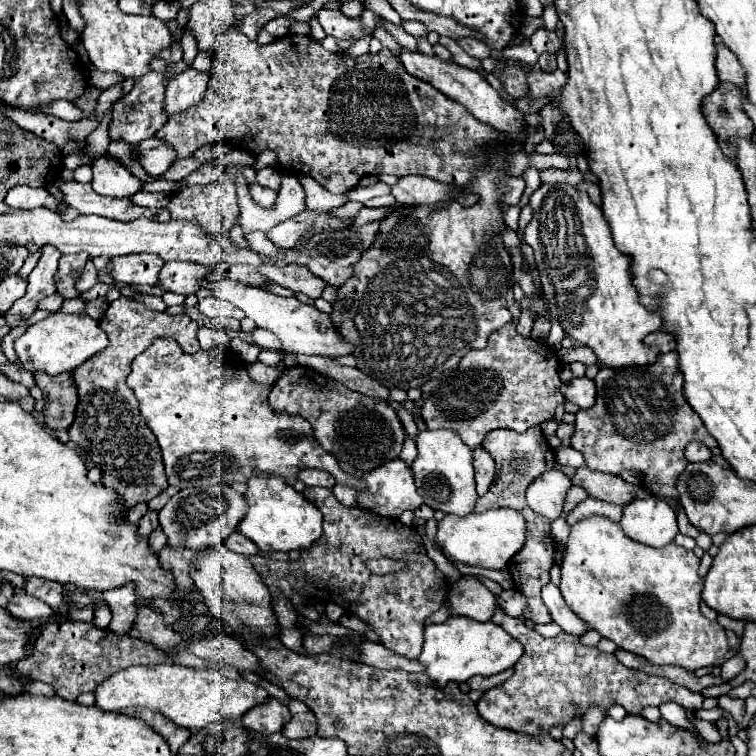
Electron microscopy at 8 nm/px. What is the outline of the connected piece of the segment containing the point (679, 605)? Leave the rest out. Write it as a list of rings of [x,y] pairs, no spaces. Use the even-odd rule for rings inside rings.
[[[592,516],[590,520],[576,524],[570,532],[562,562],[560,592],[574,614],[600,632],[600,636],[616,642],[618,648],[644,656],[652,664],[674,664],[694,672],[702,666],[712,666],[728,652],[724,628],[718,622],[704,618],[698,610],[704,586],[704,580],[698,576],[698,564],[700,558],[696,558],[692,550],[684,550],[674,542],[664,548],[648,548],[646,544],[626,538],[620,524],[614,524],[604,516]]]

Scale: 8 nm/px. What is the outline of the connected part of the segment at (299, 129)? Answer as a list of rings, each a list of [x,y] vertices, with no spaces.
[[[240,30],[224,32],[218,38],[216,52],[214,52],[212,57],[212,68],[206,96],[202,98],[202,102],[186,108],[184,112],[176,112],[156,136],[158,138],[166,138],[166,142],[170,146],[174,146],[174,150],[178,152],[178,158],[192,156],[200,146],[214,144],[214,142],[226,142],[226,140],[228,140],[230,146],[244,148],[244,150],[248,150],[254,156],[258,156],[260,152],[270,148],[270,150],[274,150],[278,154],[278,164],[280,164],[278,168],[284,174],[294,174],[294,176],[308,174],[318,184],[322,184],[326,190],[330,190],[334,194],[344,194],[344,192],[352,190],[358,184],[358,180],[362,176],[368,176],[368,174],[396,174],[396,176],[422,174],[422,176],[428,176],[428,178],[434,178],[434,180],[440,180],[440,182],[448,182],[448,184],[456,184],[456,186],[468,186],[474,180],[474,176],[476,176],[476,166],[484,164],[484,160],[488,156],[488,144],[494,144],[494,142],[500,140],[500,134],[494,128],[474,120],[474,116],[470,116],[466,110],[462,110],[460,104],[454,104],[454,100],[442,96],[442,92],[432,88],[430,84],[410,76],[402,68],[402,62],[398,58],[394,58],[392,52],[386,50],[386,48],[382,48],[380,54],[364,54],[364,56],[358,56],[358,58],[350,58],[346,54],[340,56],[340,54],[326,52],[322,45],[312,40],[310,36],[284,36],[284,38],[274,40],[268,46],[260,46],[260,44],[248,40]]]

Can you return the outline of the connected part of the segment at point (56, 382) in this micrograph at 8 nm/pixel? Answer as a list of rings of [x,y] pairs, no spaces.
[[[34,372],[36,386],[42,390],[44,400],[58,400],[60,406],[64,408],[64,418],[52,418],[46,416],[46,424],[52,430],[68,430],[70,424],[74,422],[76,414],[76,404],[78,404],[78,392],[76,384],[72,380],[72,374],[62,374],[62,376],[46,376],[46,372]]]

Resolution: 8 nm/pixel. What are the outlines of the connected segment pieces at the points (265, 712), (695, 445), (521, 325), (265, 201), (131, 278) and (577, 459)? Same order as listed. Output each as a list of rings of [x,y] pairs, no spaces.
[[[268,698],[266,704],[252,708],[242,716],[242,726],[250,732],[268,738],[276,732],[282,732],[286,722],[290,720],[290,710],[282,706],[276,698]]]
[[[690,442],[686,446],[686,458],[688,462],[702,462],[702,460],[710,460],[710,448],[700,444],[700,442]]]
[[[522,310],[522,314],[520,314],[520,320],[518,320],[518,326],[516,326],[518,334],[520,334],[520,336],[530,336],[532,324],[534,324],[534,322],[530,320],[530,312],[528,312],[528,310]]]
[[[258,182],[248,184],[248,188],[250,188],[250,196],[254,198],[256,204],[260,204],[260,206],[268,206],[268,208],[270,208],[270,204],[274,204],[274,200],[276,200],[276,192],[274,192],[274,190],[264,188],[264,186],[260,186]]]
[[[128,254],[112,258],[112,276],[124,284],[158,286],[164,260],[156,254]]]
[[[560,446],[556,450],[556,460],[562,466],[572,466],[572,468],[582,468],[584,466],[584,456],[578,454],[578,450],[574,450],[572,446]]]

